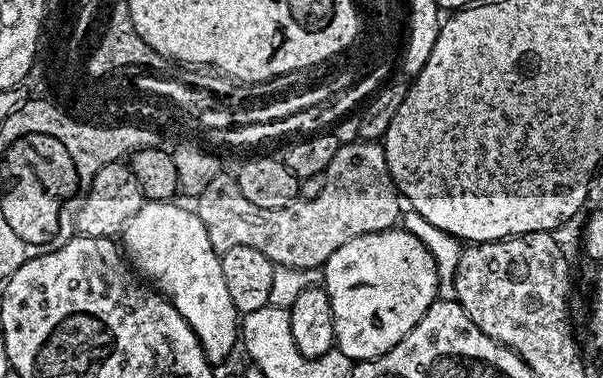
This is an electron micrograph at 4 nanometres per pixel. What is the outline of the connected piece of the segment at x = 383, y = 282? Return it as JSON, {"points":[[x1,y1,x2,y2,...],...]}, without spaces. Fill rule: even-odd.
{"points":[[391,229,388,231,365,231,363,235,358,235,355,239,349,239,344,245,340,245,340,249,336,249,336,253,332,253,328,257,325,266,325,282,324,286,328,297,332,301,332,317,334,318,334,341,337,350,342,351,351,361,361,361,364,359,375,359,384,353,388,353,388,349,396,346,409,331,424,317,426,310,438,299,438,270,436,269,436,261,432,257,432,253,428,253,428,249,421,243,412,233,401,229]]}

